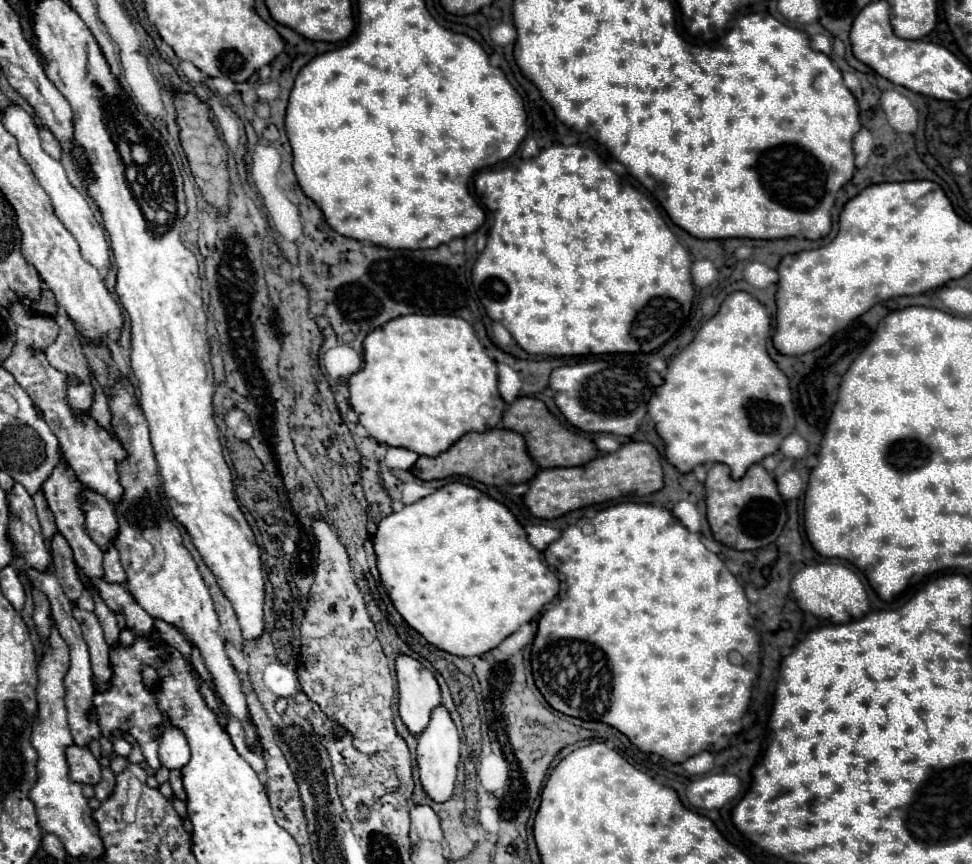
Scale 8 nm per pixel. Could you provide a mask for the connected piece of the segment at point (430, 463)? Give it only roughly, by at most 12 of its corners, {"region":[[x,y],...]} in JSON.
{"region":[[467,432],[435,458],[419,456],[419,480],[465,476],[521,484],[537,466],[521,434]]}

